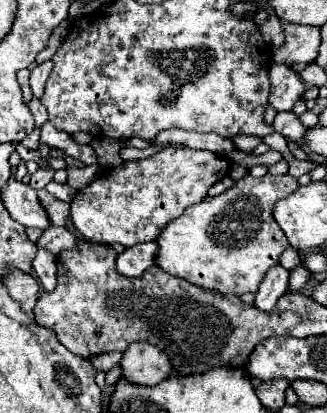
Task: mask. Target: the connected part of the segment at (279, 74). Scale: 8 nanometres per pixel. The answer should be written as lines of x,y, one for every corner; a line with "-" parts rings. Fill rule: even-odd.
272,65
270,81
272,81
272,91
268,103
276,111
292,111
294,103
304,95
304,83
286,65

